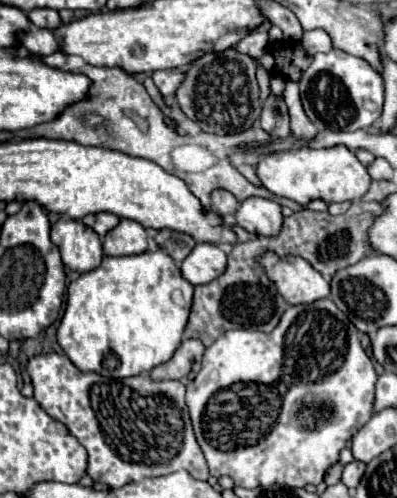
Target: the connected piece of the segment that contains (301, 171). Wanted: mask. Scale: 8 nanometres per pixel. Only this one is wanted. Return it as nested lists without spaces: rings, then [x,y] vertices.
[[[341,144],[333,148],[301,146],[297,150],[271,152],[255,164],[255,172],[263,188],[273,192],[275,196],[285,196],[299,204],[309,204],[317,198],[321,198],[327,204],[359,200],[371,184],[371,176],[367,168],[357,160],[355,152]]]

